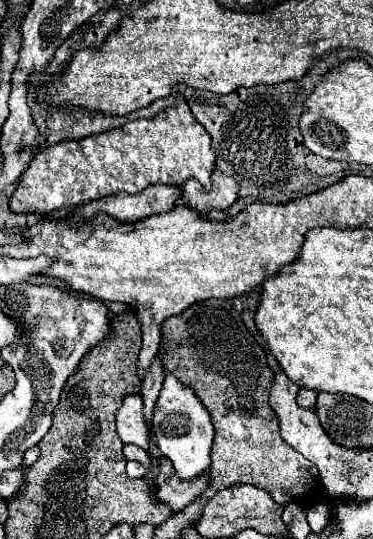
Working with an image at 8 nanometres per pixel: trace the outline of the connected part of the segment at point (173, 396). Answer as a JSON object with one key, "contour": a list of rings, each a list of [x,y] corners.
{"contour":[[[166,374],[164,386],[160,390],[158,402],[154,406],[152,432],[160,452],[172,460],[174,470],[180,478],[196,478],[210,468],[210,448],[214,438],[214,426],[206,406],[196,398],[196,394],[184,386],[174,374]]]}

